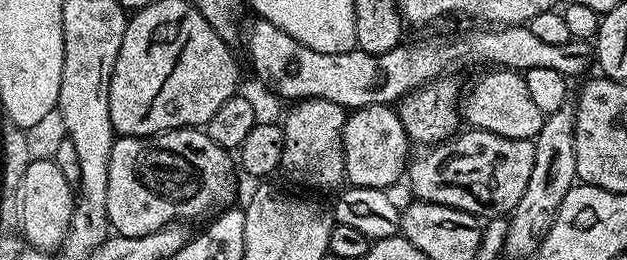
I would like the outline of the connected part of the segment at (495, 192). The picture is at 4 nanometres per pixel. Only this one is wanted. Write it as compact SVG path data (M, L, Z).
M465 128L457 132L451 139L438 145L425 148L420 158L413 160L406 170L406 185L412 188L412 197L426 203L449 205L472 213L478 219L502 217L511 214L516 208L518 199L522 199L522 191L526 191L526 183L530 183L530 171L534 171L535 140L510 139L502 135L494 135L485 129Z

